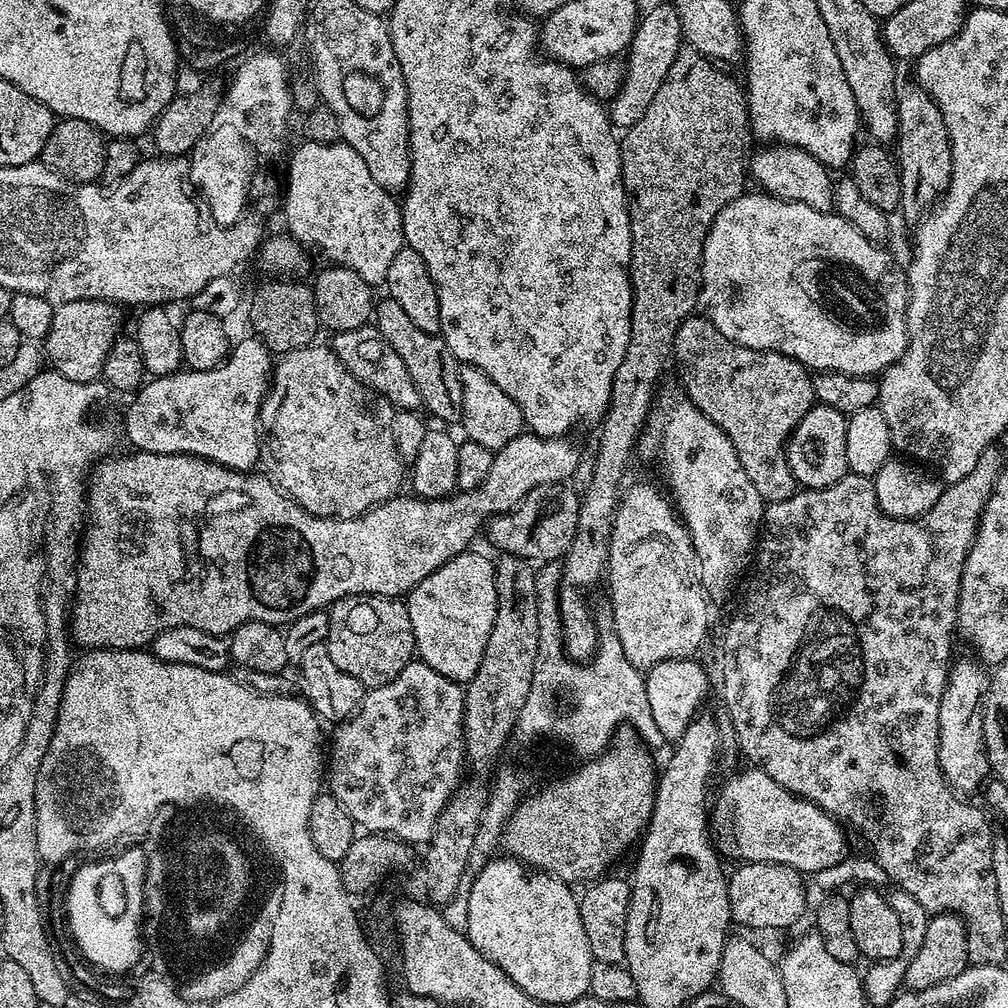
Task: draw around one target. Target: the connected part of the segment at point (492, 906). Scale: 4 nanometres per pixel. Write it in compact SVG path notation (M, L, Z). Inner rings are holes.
M492 858L479 869L480 872L472 880L472 889L468 892L468 928L466 935L472 945L490 962L494 962L508 977L518 985L526 994L530 994L536 1000L542 1002L574 1002L574 998L582 998L589 995L590 970L592 969L592 951L590 942L586 942L586 930L582 930L582 914L580 913L580 902L577 893L567 884L563 884L558 878L554 878L545 872L539 872L536 868L520 863L519 860L503 858L496 860Z

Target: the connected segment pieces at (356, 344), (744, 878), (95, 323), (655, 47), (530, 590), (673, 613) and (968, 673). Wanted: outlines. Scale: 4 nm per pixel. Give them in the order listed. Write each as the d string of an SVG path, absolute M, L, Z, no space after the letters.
M365 326L335 333L331 337L330 347L332 352L362 382L366 387L374 389L378 394L382 394L390 401L393 409L396 410L416 410L421 407L418 386L414 386L414 381L410 379L410 374L406 371L406 362L398 358L394 346L382 338L382 334L375 326Z
M785 864L739 865L736 873L727 877L730 914L744 928L788 928L804 916L805 877Z
M75 300L74 302L55 305L52 328L42 341L42 352L47 363L49 360L52 363L49 365L58 374L70 378L70 382L90 384L99 381L104 370L106 354L113 342L116 341L116 337L121 335L122 332L120 312L122 312L121 305L111 304L108 300Z
M671 2L656 4L648 13L639 17L632 42L626 49L626 71L620 93L610 101L610 119L617 129L627 130L634 126L646 114L646 106L654 102L658 86L666 78L674 58L680 53L684 31L676 7Z
M504 554L500 558L501 560L495 561L498 610L494 614L494 630L490 630L490 639L486 641L486 650L482 654L478 674L474 674L474 678L468 681L464 688L464 755L470 768L473 768L480 776L493 771L492 763L499 758L500 751L508 744L510 716L504 712L515 714L522 710L522 706L526 706L526 694L530 694L530 682L534 678L534 666L538 658L538 642L540 641L538 598L536 597L537 569L522 557Z
M636 484L629 492L627 489L621 495L616 510L616 517L612 523L612 537L610 538L610 546L608 547L608 567L606 569L608 596L612 599L610 607L612 609L612 617L614 618L614 626L618 630L618 639L622 641L622 650L626 650L626 658L630 658L630 662L634 667L641 670L653 668L667 660L689 659L695 653L692 651L703 642L704 635L708 632L708 604L710 605L710 597L704 590L704 583L700 577L700 567L698 566L698 558L692 545L692 539L690 538L688 529L684 527L684 521L680 519L671 499L659 487L657 488L652 484Z
M975 659L958 660L949 667L948 684L938 710L938 762L946 782L957 794L979 793L990 779L988 751L984 745L984 698L990 676Z

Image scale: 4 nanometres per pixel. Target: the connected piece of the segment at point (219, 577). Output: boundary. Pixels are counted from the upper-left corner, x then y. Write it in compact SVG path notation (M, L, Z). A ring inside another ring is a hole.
M521 434L515 436L506 446L495 449L490 462L490 474L474 486L474 490L457 491L442 499L421 499L415 495L397 494L377 508L363 512L352 520L325 520L323 516L315 516L296 503L290 496L284 495L267 475L249 470L239 472L209 460L186 454L154 454L153 452L129 451L129 456L112 454L103 462L91 469L86 491L86 523L82 528L82 539L78 544L78 559L74 569L76 573L76 590L70 604L70 636L81 649L122 648L125 650L144 650L162 630L174 630L174 626L194 626L194 630L206 630L206 634L227 637L235 628L246 622L266 622L277 626L287 626L293 620L302 618L302 614L310 614L327 609L347 596L391 596L407 597L422 578L430 578L438 566L450 562L458 554L469 551L472 539L480 526L491 521L493 517L506 515L513 508L519 507L535 487L547 484L563 485L571 481L580 464L580 452L571 444L571 439L555 436L534 436Z

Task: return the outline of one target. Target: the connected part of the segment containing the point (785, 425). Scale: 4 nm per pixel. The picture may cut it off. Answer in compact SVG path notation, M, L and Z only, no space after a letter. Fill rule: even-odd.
M704 314L687 316L682 326L678 326L672 346L675 367L680 367L679 383L694 406L698 406L698 410L702 410L702 414L706 414L706 418L710 418L710 422L717 424L726 438L730 438L738 454L738 462L742 462L742 470L746 470L746 478L754 482L754 490L758 490L766 502L790 498L798 485L788 465L786 449L798 422L802 422L812 405L817 403L812 385L813 373L781 352L759 352L750 346L734 343L722 335Z

